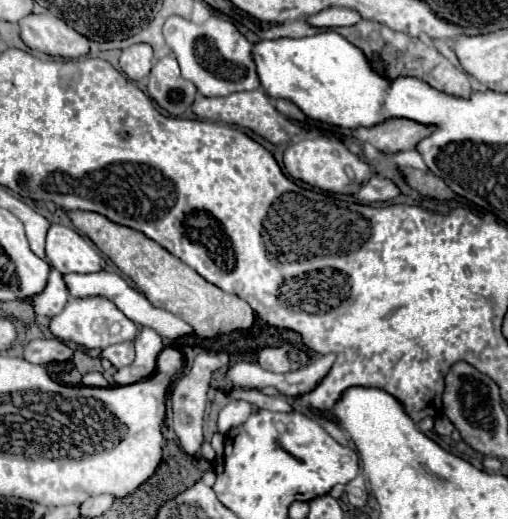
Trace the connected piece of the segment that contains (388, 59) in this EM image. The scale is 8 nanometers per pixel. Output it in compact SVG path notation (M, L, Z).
M361 20L359 24L347 28L337 28L337 32L343 38L347 38L353 46L359 46L367 62L371 62L371 68L377 74L383 74L383 78L401 78L401 76L419 78L425 80L429 86L435 86L435 90L443 94L455 94L455 98L469 98L473 94L471 78L463 70L455 68L439 50L409 34L395 32L385 24L377 24L371 20Z

